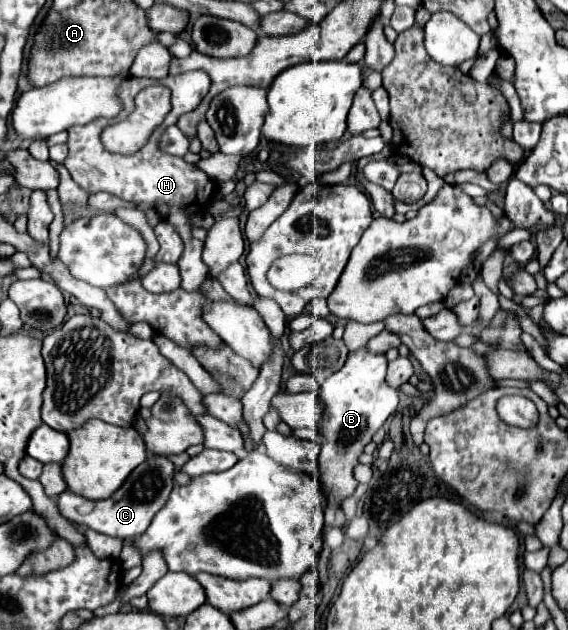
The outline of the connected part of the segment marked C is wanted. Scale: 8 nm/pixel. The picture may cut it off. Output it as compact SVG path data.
M152 453L144 461L144 465L136 467L128 481L108 499L102 501L90 501L82 495L76 495L72 491L64 491L58 495L58 511L62 517L66 517L74 525L86 525L98 533L118 537L118 539L136 539L140 537L152 523L152 517L160 511L160 505L168 499L168 493L172 491L174 465L166 457L154 457Z

